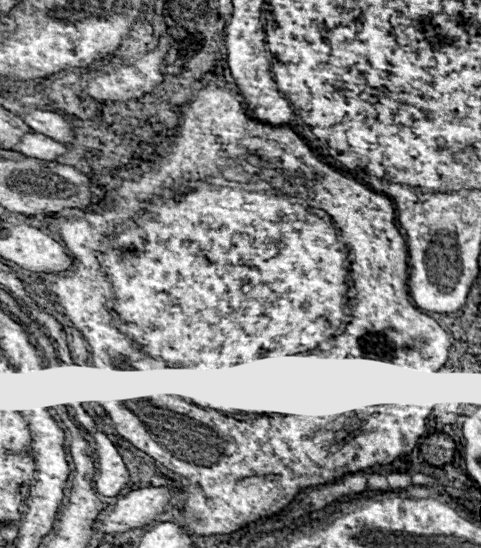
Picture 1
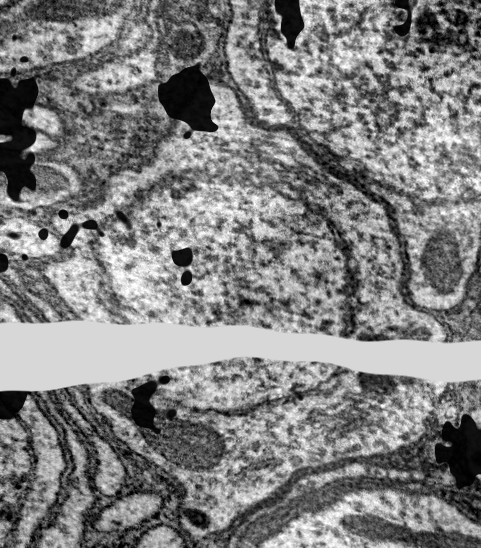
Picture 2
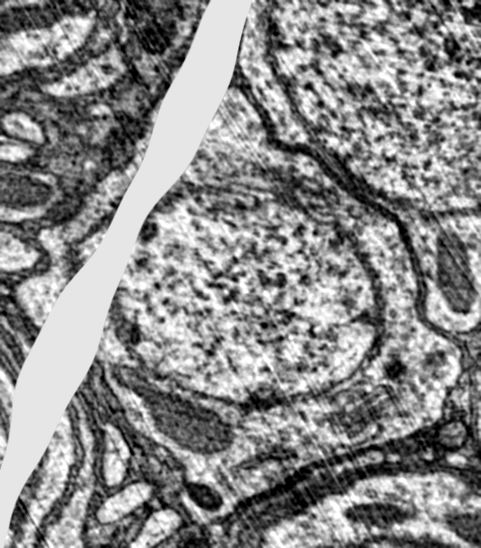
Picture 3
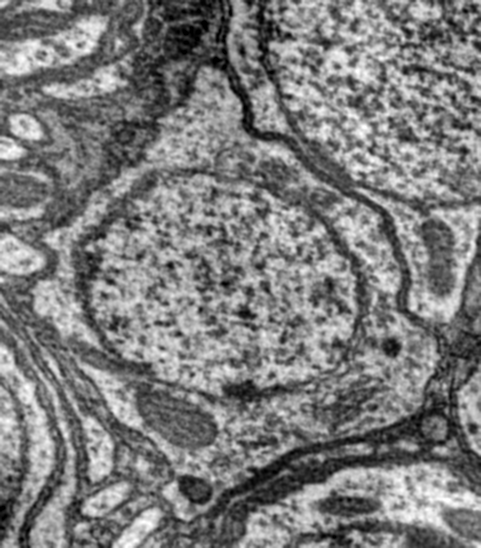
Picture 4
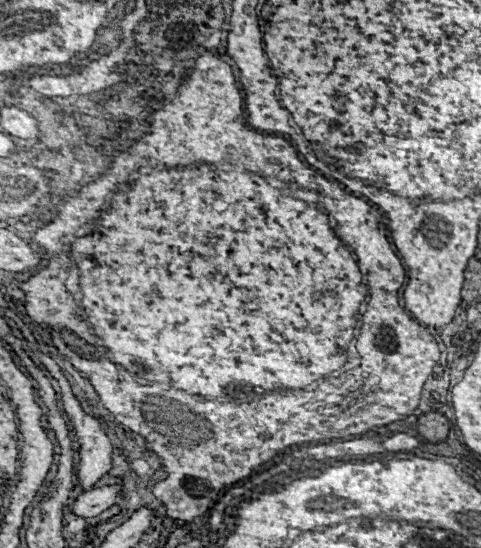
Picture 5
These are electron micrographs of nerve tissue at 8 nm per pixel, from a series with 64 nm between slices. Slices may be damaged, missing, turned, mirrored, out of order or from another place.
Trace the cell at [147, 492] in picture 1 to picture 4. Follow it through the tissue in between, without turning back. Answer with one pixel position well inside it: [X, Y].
[98, 505]

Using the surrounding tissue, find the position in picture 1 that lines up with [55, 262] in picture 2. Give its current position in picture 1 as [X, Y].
[56, 272]

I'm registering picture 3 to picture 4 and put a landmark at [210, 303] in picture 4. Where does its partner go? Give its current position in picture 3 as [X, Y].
[231, 312]

